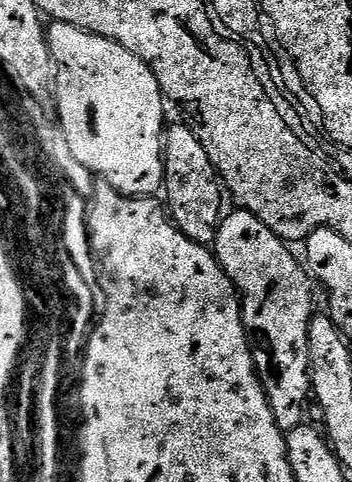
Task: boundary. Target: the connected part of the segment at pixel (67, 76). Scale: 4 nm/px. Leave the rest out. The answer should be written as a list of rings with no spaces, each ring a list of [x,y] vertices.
[[[51,21],[49,25],[46,26],[46,43],[50,49],[50,61],[52,63],[52,91],[54,90],[54,102],[58,105],[56,118],[61,125],[64,135],[68,138],[68,145],[72,148],[73,155],[76,156],[80,164],[91,171],[95,179],[107,182],[107,184],[114,190],[117,190],[119,194],[128,194],[131,196],[157,195],[159,191],[163,189],[166,180],[164,125],[162,126],[162,121],[166,118],[167,103],[164,101],[162,89],[156,80],[156,76],[152,72],[152,68],[148,68],[148,64],[144,64],[144,60],[140,60],[140,56],[128,52],[128,48],[124,48],[104,36],[96,36],[92,32],[76,28],[72,24]]]

